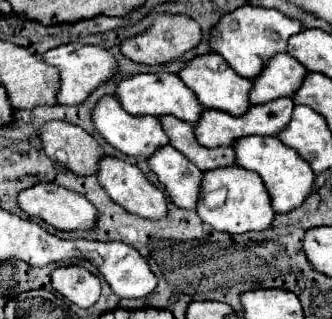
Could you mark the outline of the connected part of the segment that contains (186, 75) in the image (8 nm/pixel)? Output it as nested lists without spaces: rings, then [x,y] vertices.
[[[209,52],[209,54],[203,54],[203,56],[195,56],[177,74],[187,84],[187,88],[193,90],[193,94],[199,100],[199,104],[205,106],[205,108],[223,110],[223,112],[229,112],[233,116],[241,116],[249,108],[247,94],[251,90],[251,80],[239,76],[237,72],[233,72],[233,68],[229,68],[229,64],[215,52]]]

